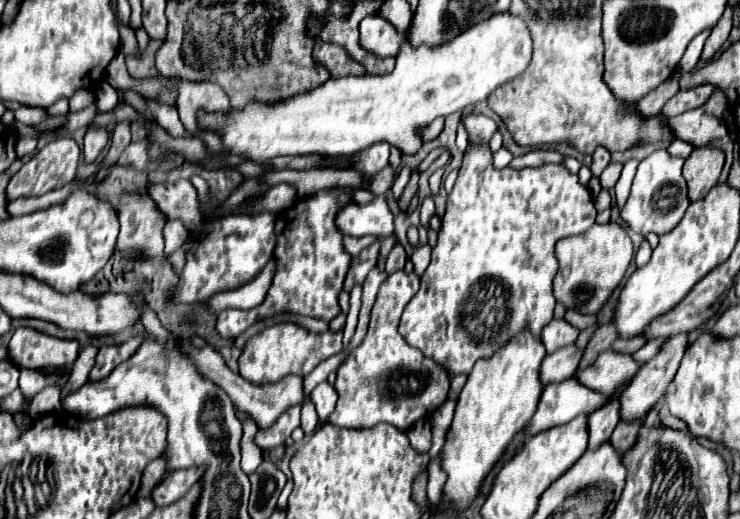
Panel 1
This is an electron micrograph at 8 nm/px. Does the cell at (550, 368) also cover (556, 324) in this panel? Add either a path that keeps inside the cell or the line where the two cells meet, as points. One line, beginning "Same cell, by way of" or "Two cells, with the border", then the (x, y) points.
Two cells, with the border (548, 354), (561, 350), (561, 347), (568, 347), (569, 345), (575, 344)

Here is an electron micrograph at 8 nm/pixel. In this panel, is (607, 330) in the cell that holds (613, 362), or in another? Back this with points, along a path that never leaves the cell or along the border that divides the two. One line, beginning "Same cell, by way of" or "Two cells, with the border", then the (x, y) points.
Two cells, with the border (579, 370), (590, 367), (591, 363), (601, 353), (611, 348)

